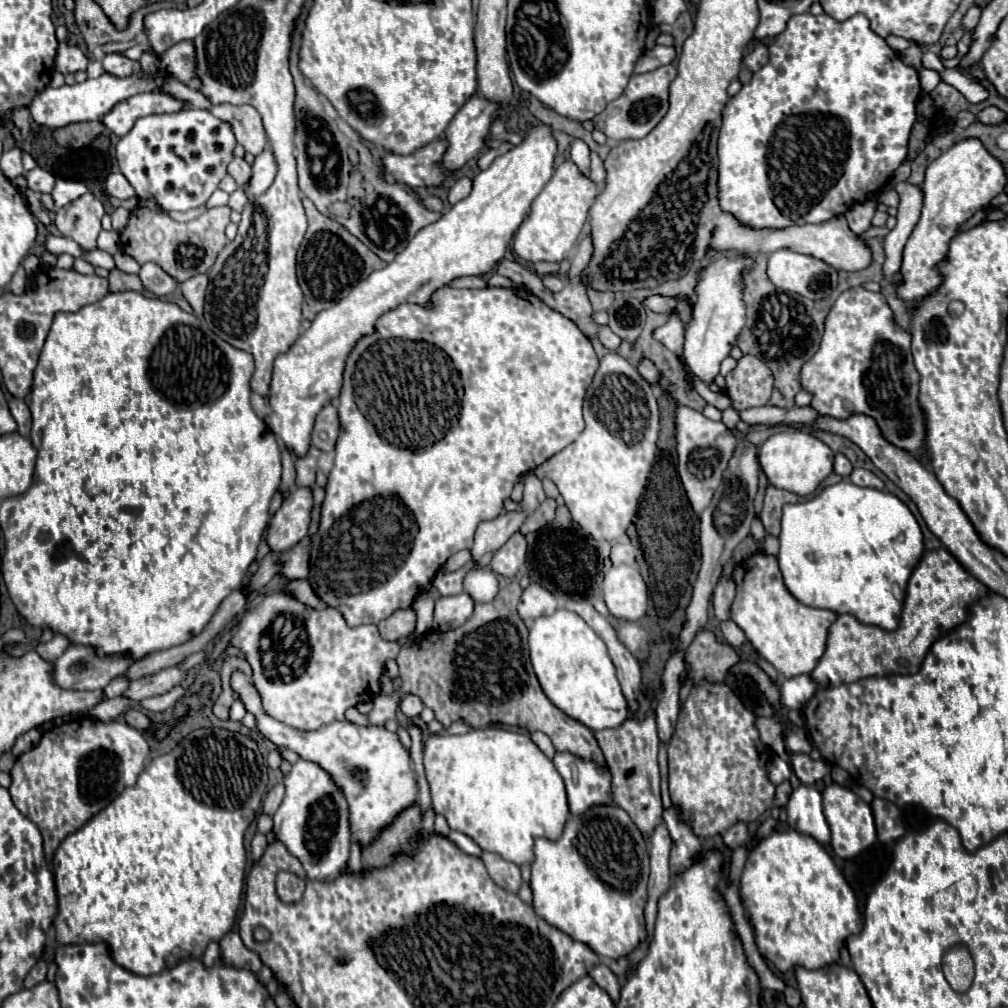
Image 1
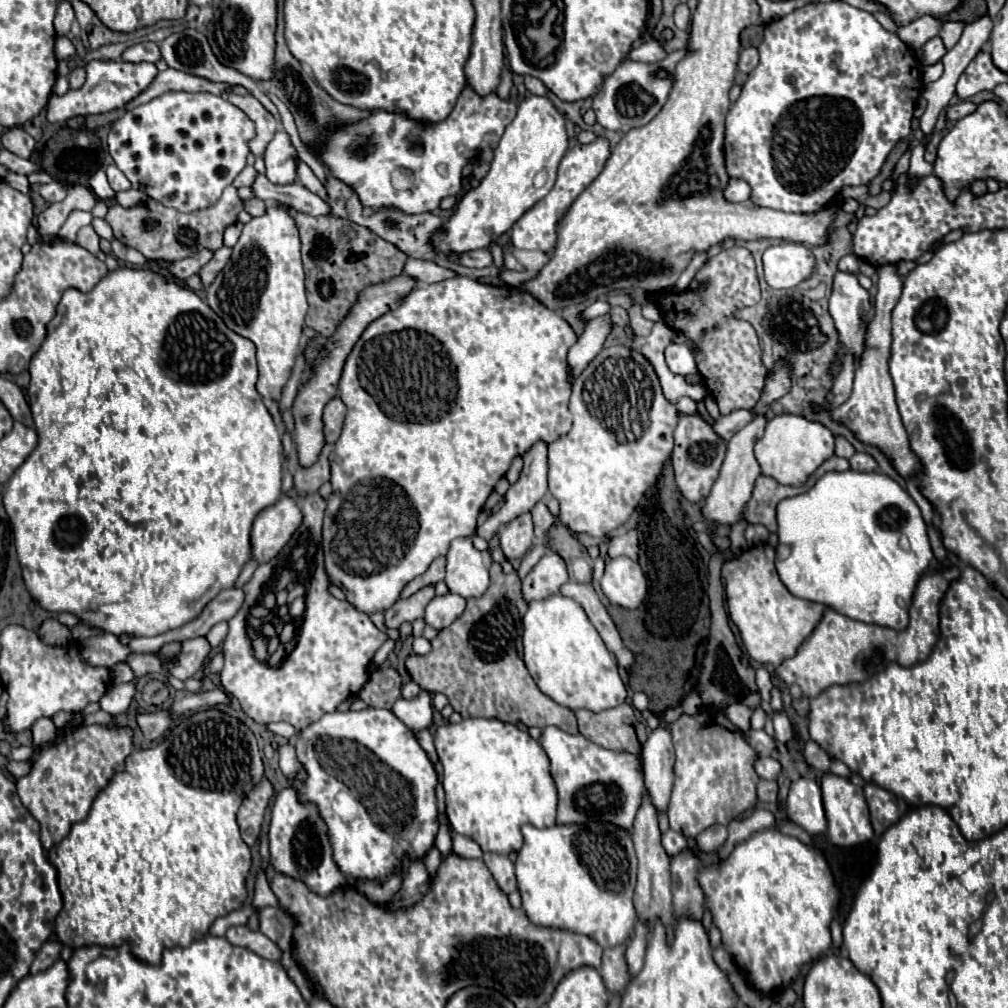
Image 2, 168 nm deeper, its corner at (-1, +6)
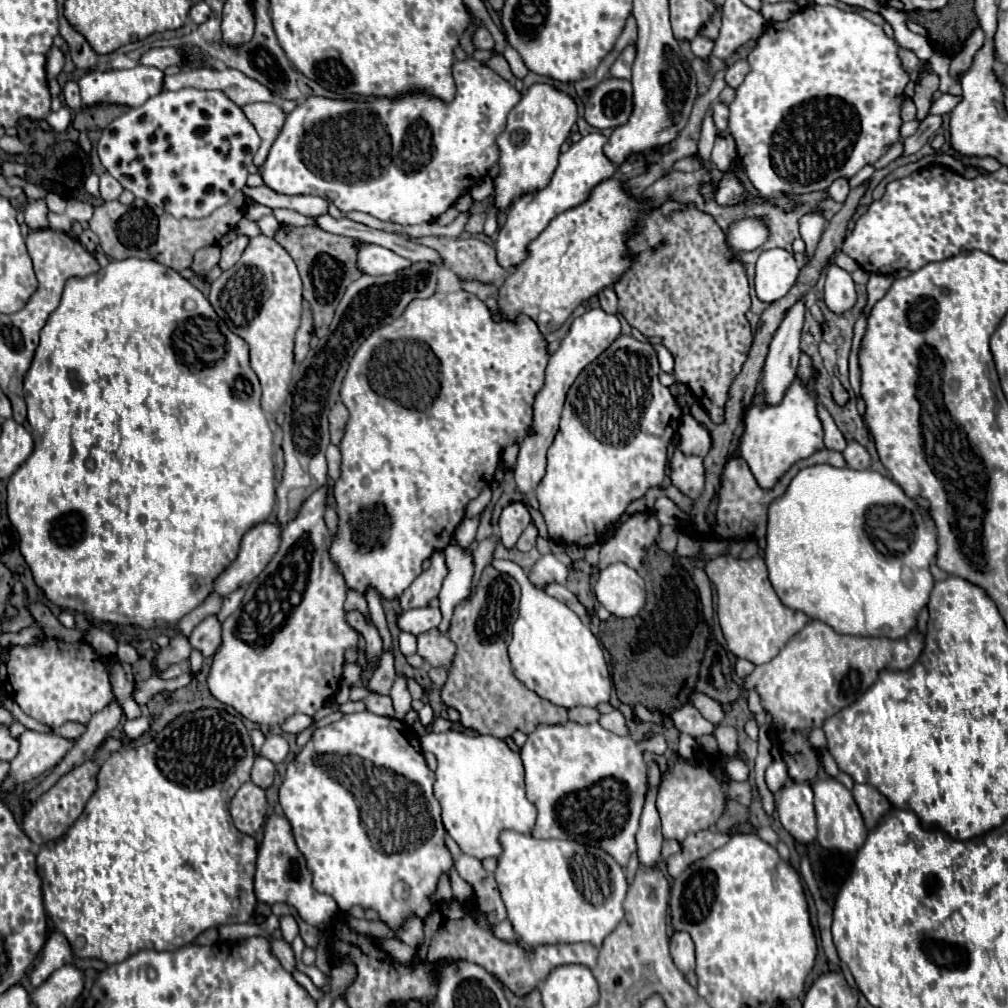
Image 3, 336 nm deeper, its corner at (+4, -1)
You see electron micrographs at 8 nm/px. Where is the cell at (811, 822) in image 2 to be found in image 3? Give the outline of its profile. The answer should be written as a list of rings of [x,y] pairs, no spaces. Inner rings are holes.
[[[793,782],[785,786],[777,802],[777,814],[783,828],[803,844],[817,838],[815,810],[813,810],[813,790],[809,782]]]

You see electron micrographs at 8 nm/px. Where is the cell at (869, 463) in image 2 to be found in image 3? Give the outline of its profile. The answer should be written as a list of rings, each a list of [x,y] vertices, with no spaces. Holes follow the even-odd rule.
[[[849,442],[847,448],[843,450],[843,456],[845,456],[845,462],[849,468],[853,470],[865,470],[871,466],[871,458],[869,458],[869,452],[857,444],[857,442]]]

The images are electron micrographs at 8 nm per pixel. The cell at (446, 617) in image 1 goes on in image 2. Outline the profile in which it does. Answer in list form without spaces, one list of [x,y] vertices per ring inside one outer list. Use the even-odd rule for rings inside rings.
[[[444,595],[444,597],[434,597],[424,613],[424,621],[428,625],[432,625],[434,629],[444,629],[448,627],[454,619],[458,619],[458,615],[462,615],[466,607],[466,599],[460,595]]]

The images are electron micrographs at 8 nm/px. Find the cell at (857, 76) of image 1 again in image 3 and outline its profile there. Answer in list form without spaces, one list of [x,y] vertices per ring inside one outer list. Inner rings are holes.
[[[811,4],[809,8],[793,14],[785,22],[771,22],[767,24],[763,36],[757,40],[755,48],[747,56],[747,62],[751,66],[751,72],[743,80],[743,84],[737,88],[735,100],[729,104],[729,134],[735,140],[737,146],[737,162],[745,170],[749,182],[755,186],[755,190],[761,196],[775,196],[775,194],[787,194],[787,196],[801,196],[809,192],[821,192],[827,190],[837,178],[851,180],[863,166],[875,166],[875,162],[901,138],[901,104],[903,104],[903,90],[909,82],[909,74],[901,68],[901,60],[897,56],[897,46],[893,38],[887,38],[883,28],[873,24],[871,20],[863,18],[861,14],[843,12],[835,6],[819,6]]]

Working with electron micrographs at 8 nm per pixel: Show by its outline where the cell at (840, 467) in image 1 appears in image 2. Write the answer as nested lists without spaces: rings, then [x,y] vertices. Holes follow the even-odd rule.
[[[836,437],[836,455],[838,457],[846,457],[846,459],[850,459],[852,455],[854,455],[854,447],[852,447],[852,443],[846,439],[846,437]]]

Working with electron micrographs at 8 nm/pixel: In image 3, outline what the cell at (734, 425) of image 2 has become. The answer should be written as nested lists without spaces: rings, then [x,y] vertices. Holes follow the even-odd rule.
[[[685,414],[679,426],[679,448],[685,454],[707,456],[711,446],[713,446],[711,432],[701,422],[697,422],[691,414]]]

